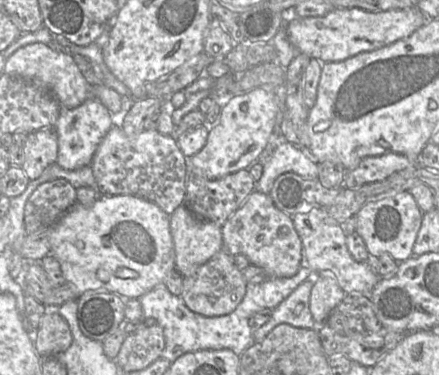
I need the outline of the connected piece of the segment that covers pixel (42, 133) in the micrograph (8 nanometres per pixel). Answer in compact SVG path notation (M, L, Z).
M55 127L32 131L23 144L24 162L21 165L30 180L38 178L58 156L58 137Z

